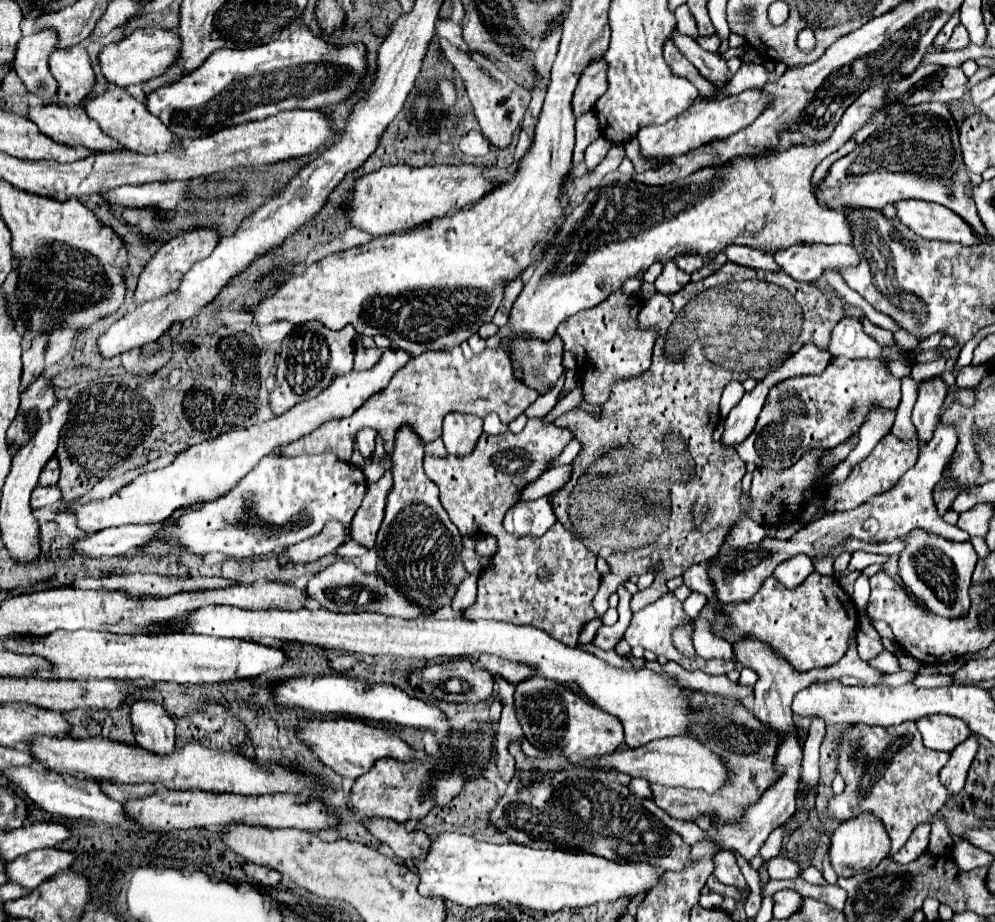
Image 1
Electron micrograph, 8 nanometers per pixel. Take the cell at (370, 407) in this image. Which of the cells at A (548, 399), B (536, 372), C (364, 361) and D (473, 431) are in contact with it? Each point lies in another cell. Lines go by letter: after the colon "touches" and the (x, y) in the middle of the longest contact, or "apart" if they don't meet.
A: touches (532, 404)
B: touches (528, 385)
C: apart
D: touches (458, 412)

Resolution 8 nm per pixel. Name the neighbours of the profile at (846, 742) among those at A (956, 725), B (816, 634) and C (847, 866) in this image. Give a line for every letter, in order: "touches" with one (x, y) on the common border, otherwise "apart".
A: touches (924, 743)
B: apart
C: touches (881, 822)

